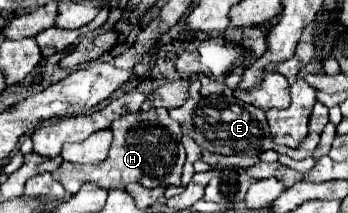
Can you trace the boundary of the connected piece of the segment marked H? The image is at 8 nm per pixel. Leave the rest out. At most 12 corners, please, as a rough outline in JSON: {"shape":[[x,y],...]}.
{"shape":[[167,109],[127,113],[95,165],[53,175],[75,195],[181,185],[181,127]]}

